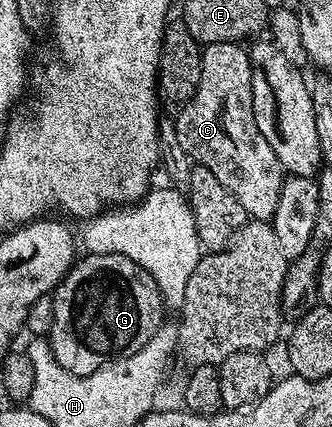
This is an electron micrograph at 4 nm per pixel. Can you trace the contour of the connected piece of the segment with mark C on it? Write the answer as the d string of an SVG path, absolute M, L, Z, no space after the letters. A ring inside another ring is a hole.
M223 41L203 46L202 79L198 91L183 106L184 109L174 117L176 138L182 151L197 165L204 165L218 178L218 183L242 203L245 214L253 221L271 222L274 211L278 209L278 195L286 176L284 168L278 163L278 155L270 151L270 143L258 131L254 123L252 110L252 64L248 50L243 44L234 41Z

